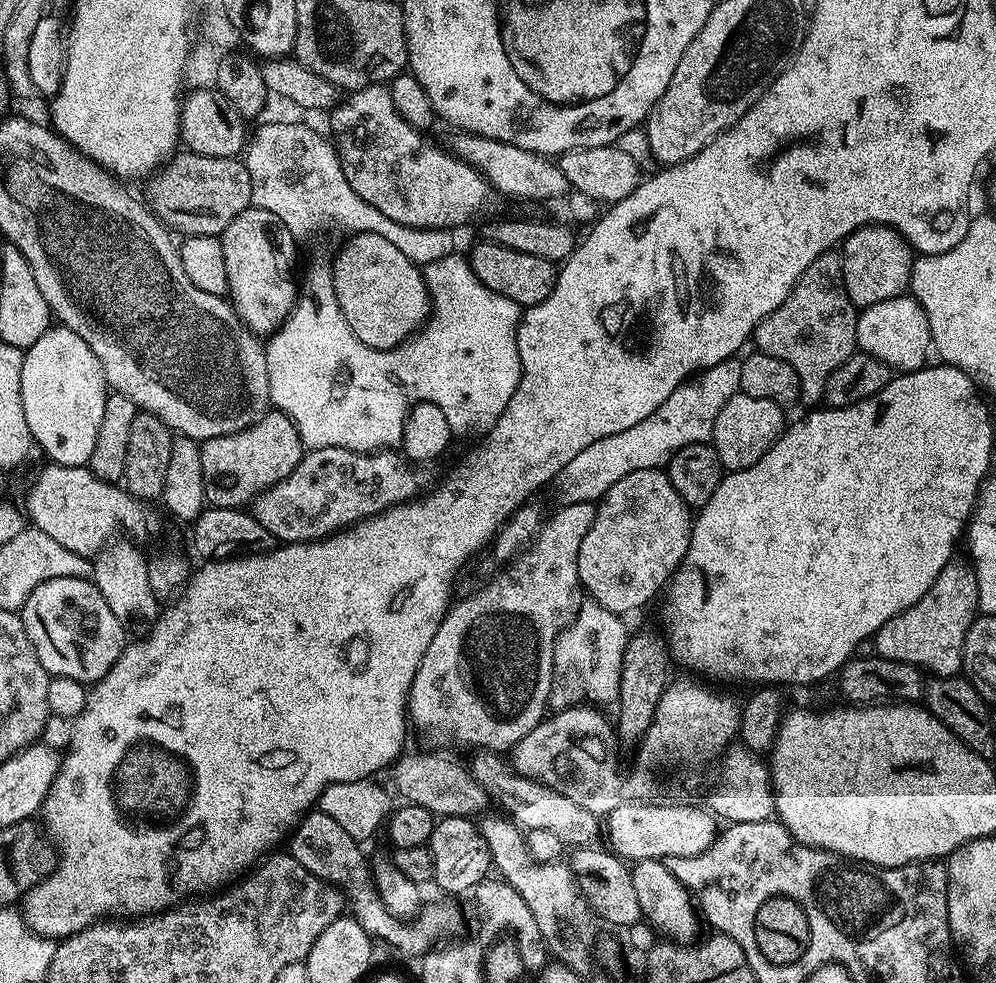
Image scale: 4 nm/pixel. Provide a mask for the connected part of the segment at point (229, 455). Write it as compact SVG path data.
M269 410L246 430L215 436L200 444L204 499L214 508L239 508L252 501L270 486L282 482L298 466L306 449L288 416Z

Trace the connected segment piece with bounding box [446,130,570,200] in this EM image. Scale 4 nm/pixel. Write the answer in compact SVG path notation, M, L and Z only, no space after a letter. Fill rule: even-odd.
M456 130L451 134L453 136L446 143L447 151L481 172L488 179L488 185L502 196L514 196L518 200L556 200L559 196L560 199L567 197L570 189L566 174L562 174L555 159L498 142L494 138L474 136L470 132Z

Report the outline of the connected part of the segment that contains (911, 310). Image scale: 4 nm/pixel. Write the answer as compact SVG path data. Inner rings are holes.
M908 294L874 303L863 309L857 315L855 336L857 347L861 351L886 362L890 368L901 373L925 367L928 350L930 352L932 348L929 319L921 304Z

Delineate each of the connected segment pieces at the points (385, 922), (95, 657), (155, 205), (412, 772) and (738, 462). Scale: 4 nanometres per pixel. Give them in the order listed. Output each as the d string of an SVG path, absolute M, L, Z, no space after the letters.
M319 810L307 812L287 837L287 844L290 855L302 866L306 866L310 874L344 893L352 919L360 923L362 930L366 930L366 934L371 936L373 941L380 943L381 940L404 956L423 958L441 942L455 937L455 932L464 924L464 916L452 898L440 898L444 900L436 900L433 904L425 903L420 911L411 917L410 923L407 919L390 914L390 910L386 910L382 898L376 893L369 861L364 861L364 852L360 849L363 847L357 840L350 838L350 834L346 834L346 830L342 830L342 826L338 826L338 822L330 818L330 814Z
M81 576L42 582L18 609L26 634L49 677L65 676L91 686L105 676L126 647L125 625L114 616L93 581Z
M180 150L147 184L147 203L156 219L173 233L181 232L184 238L219 237L226 226L230 226L230 222L234 222L234 218L238 218L238 214L242 214L242 210L249 208L252 203L250 174L247 173L245 161L231 156L214 158Z
M410 752L401 755L391 769L392 780L397 788L395 791L398 796L400 791L401 801L422 806L437 818L441 816L476 818L489 811L488 791L473 779L465 765L463 768L458 761L451 760L448 756L439 756L436 752Z
M738 394L722 406L722 414L714 422L711 443L714 445L718 458L720 459L721 469L728 472L741 472L758 458L779 438L781 432L786 427L784 420L785 409L774 402L766 402L766 398L750 398L743 394Z

